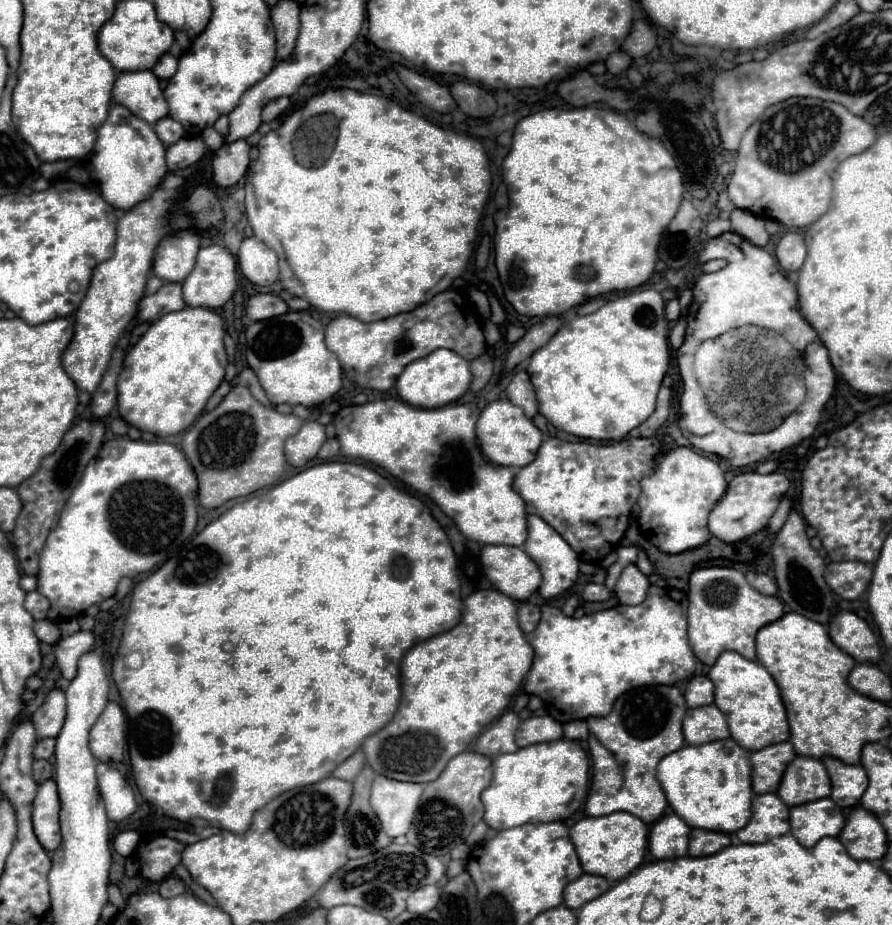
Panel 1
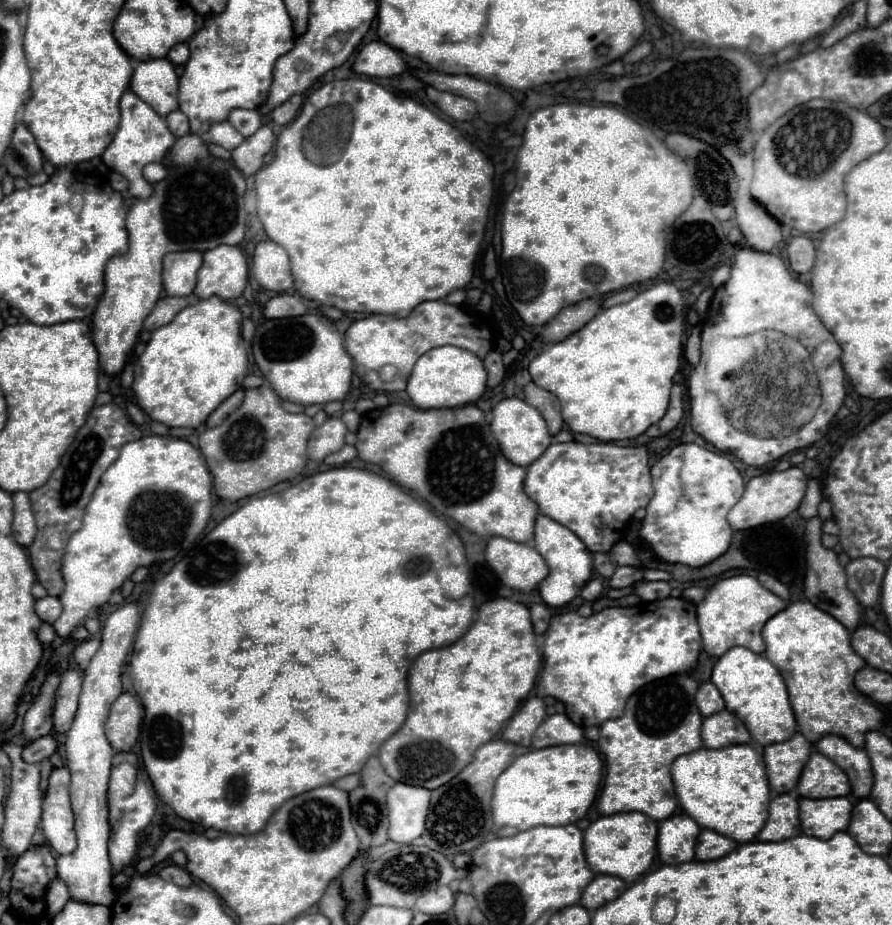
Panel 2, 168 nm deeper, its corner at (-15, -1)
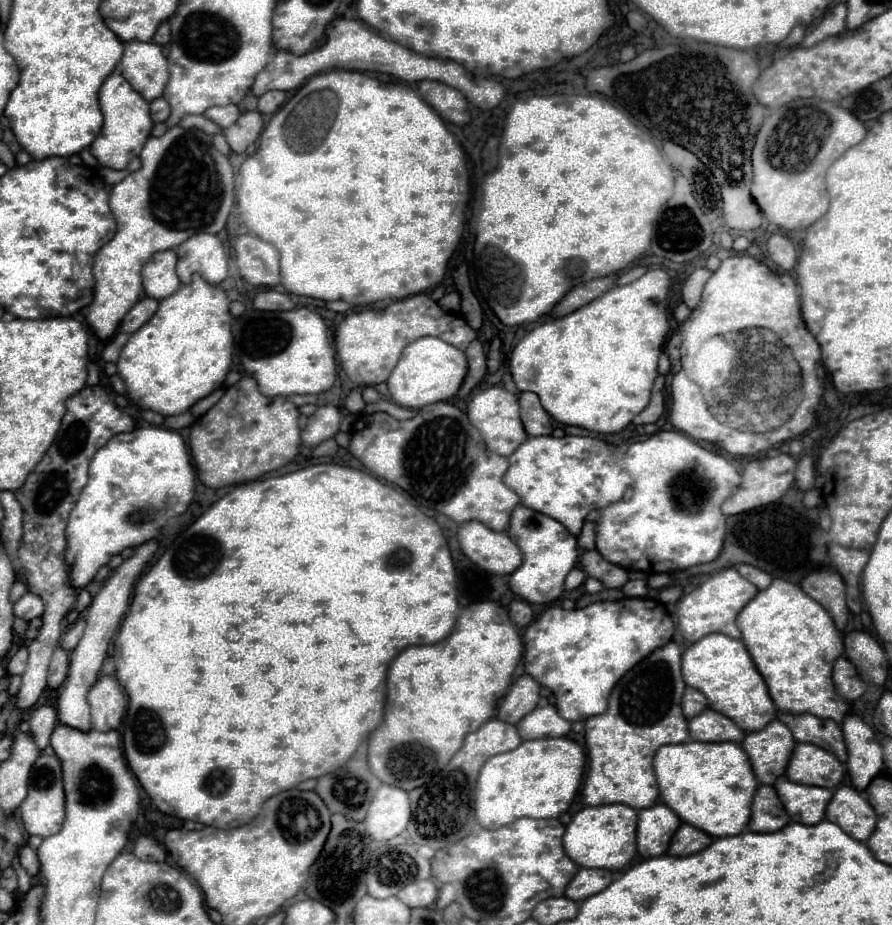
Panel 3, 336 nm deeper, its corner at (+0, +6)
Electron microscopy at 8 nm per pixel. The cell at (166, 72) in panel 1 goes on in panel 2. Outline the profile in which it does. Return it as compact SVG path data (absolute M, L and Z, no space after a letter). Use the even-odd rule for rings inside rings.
M187 43L175 45L175 47L169 51L169 55L167 55L167 59L169 59L173 65L185 65L185 63L187 63L187 57L189 57Z

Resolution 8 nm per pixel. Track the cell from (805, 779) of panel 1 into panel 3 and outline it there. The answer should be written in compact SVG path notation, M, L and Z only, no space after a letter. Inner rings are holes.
M808 742L796 746L786 768L788 780L808 786L822 786L830 790L840 786L844 774L844 764L832 752L820 746L812 746Z

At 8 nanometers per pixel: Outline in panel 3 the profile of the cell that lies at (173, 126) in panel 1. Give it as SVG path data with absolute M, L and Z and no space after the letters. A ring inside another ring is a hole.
M156 98L150 102L150 116L154 122L164 122L170 116L170 106L164 98Z

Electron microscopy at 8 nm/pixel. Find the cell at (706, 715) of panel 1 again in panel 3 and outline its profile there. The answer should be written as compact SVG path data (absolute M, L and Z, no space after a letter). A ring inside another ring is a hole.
M706 708L696 718L688 720L688 730L692 740L700 742L742 742L744 732L724 714Z

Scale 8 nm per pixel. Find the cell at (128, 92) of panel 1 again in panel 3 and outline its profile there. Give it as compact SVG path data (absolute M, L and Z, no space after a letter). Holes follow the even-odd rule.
M126 42L118 70L148 102L162 96L168 84L168 60L154 42Z

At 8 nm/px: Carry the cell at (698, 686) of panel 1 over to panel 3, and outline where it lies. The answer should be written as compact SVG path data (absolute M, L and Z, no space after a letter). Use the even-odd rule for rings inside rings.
M686 688L684 698L682 698L684 716L690 720L690 718L694 718L696 714L700 714L704 708L706 708L706 698L704 698L704 694L698 692L698 690L694 690L694 688Z

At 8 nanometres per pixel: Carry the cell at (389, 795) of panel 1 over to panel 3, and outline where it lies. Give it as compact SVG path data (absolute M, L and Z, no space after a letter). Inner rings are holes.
M382 784L368 808L364 826L374 840L392 840L402 834L410 822L408 792Z

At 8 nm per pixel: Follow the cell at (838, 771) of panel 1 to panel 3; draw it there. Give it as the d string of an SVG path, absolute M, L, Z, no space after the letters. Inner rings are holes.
M778 712L776 718L792 730L798 742L816 744L836 754L840 762L846 762L846 744L842 738L842 730L834 720L822 720L812 714L788 714L788 712Z

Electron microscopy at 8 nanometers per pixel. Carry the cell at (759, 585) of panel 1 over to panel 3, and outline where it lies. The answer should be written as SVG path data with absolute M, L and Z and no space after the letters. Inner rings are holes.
M740 564L736 570L738 570L744 578L748 578L758 590L768 588L770 582L772 582L772 576L770 576L770 574L766 574L766 572L760 570L760 568L754 568L754 566L750 566L750 564Z

